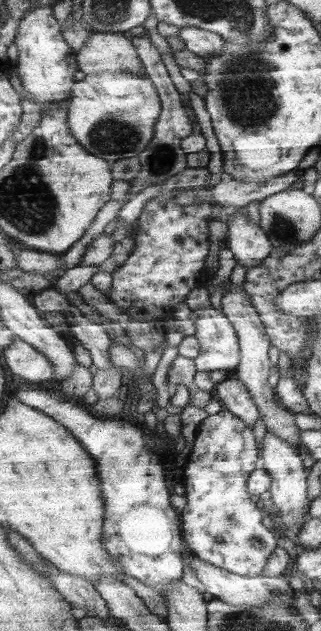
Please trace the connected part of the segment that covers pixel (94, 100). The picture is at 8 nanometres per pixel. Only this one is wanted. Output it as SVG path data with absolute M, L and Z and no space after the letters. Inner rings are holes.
M106 72L87 76L72 88L68 111L71 133L93 155L112 163L120 159L138 157L154 136L155 126L162 112L162 101L146 74Z

